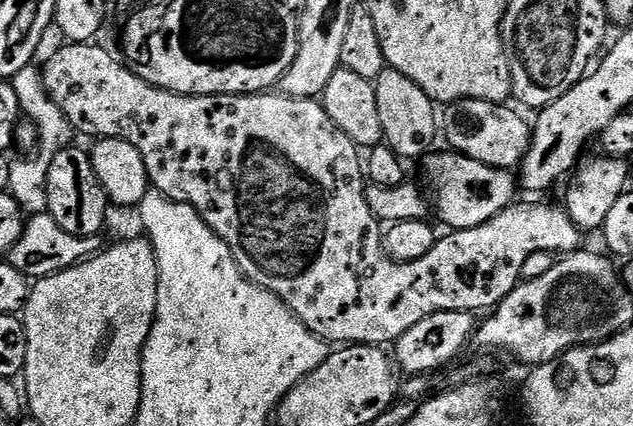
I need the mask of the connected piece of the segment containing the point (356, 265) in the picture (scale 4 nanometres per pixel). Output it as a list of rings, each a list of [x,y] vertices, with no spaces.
[[[73,42],[70,44],[63,44],[60,50],[55,50],[51,54],[51,59],[47,63],[42,63],[41,73],[43,76],[43,88],[47,94],[53,100],[53,104],[57,104],[57,108],[61,108],[61,112],[67,118],[67,123],[71,125],[72,131],[78,132],[79,130],[83,134],[88,134],[91,140],[98,140],[100,138],[120,138],[125,140],[129,144],[133,144],[133,148],[137,148],[141,152],[141,160],[145,160],[145,168],[147,169],[147,181],[156,190],[160,190],[166,198],[173,200],[174,202],[180,202],[181,204],[189,204],[196,210],[201,217],[205,220],[205,224],[209,224],[209,228],[213,228],[215,235],[221,239],[222,242],[227,245],[229,252],[233,252],[233,260],[239,266],[240,272],[250,280],[255,282],[261,288],[265,288],[269,292],[276,294],[279,299],[282,300],[287,307],[297,316],[297,320],[301,320],[301,324],[305,324],[305,328],[309,328],[309,332],[313,332],[319,338],[322,338],[324,342],[328,344],[362,344],[365,346],[381,346],[386,347],[388,344],[394,344],[401,336],[405,336],[405,332],[409,332],[409,328],[413,328],[413,324],[417,324],[421,320],[425,320],[425,316],[433,316],[437,312],[457,312],[458,310],[466,310],[468,312],[482,312],[490,311],[492,308],[499,305],[501,300],[505,300],[505,296],[509,296],[509,292],[513,292],[515,287],[519,285],[521,281],[521,268],[525,264],[525,260],[529,260],[529,256],[533,256],[533,252],[549,252],[556,256],[562,256],[564,254],[573,254],[576,250],[580,249],[581,232],[577,228],[577,224],[573,224],[573,220],[567,215],[566,209],[560,208],[559,210],[555,206],[542,206],[539,202],[523,202],[518,204],[512,204],[506,206],[497,216],[493,216],[493,220],[489,220],[485,224],[481,224],[477,228],[469,228],[468,230],[451,230],[447,232],[447,235],[440,237],[436,241],[435,247],[425,256],[421,256],[421,260],[409,260],[408,262],[395,262],[383,249],[383,234],[381,233],[381,223],[379,219],[373,216],[373,208],[369,208],[369,200],[367,199],[367,187],[368,183],[365,181],[365,166],[361,161],[359,163],[359,154],[361,154],[360,147],[353,144],[353,140],[349,140],[349,136],[345,136],[345,132],[341,132],[341,128],[337,128],[333,124],[333,120],[329,120],[329,112],[325,112],[322,101],[313,98],[290,98],[287,94],[282,92],[264,92],[262,94],[174,94],[168,90],[162,90],[157,88],[153,84],[149,84],[145,80],[141,80],[141,76],[137,76],[127,65],[126,61],[114,58],[109,51],[103,46],[95,46],[99,44],[92,44],[91,42]]]

